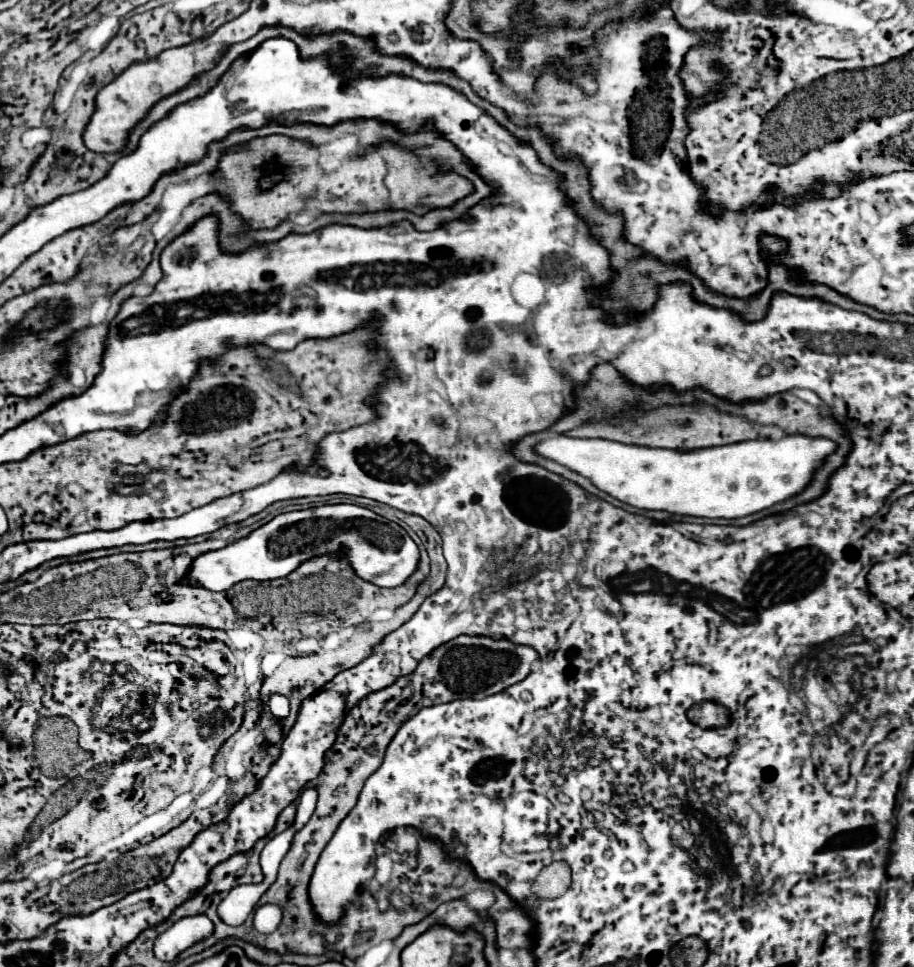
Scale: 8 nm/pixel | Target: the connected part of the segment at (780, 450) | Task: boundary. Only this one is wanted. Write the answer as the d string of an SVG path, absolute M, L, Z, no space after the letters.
M566 435L548 437L532 447L540 457L546 457L554 463L560 463L586 479L590 479L600 491L616 497L622 503L628 503L638 509L668 511L676 515L696 515L696 517L722 517L738 519L762 509L768 509L776 503L782 503L798 493L802 493L812 481L816 469L824 463L828 455L836 451L836 443L826 437L806 437L806 435L786 435L778 441L774 439L754 439L740 441L724 447L696 449L696 451L672 451L672 449L650 449L638 445L624 445L608 439L574 439Z

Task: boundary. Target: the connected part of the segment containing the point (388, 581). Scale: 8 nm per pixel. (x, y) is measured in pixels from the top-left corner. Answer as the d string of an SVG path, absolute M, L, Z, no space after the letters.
M320 505L320 507L312 507L312 509L304 509L304 511L282 513L282 515L274 517L270 523L252 531L248 537L244 537L244 539L240 539L240 541L236 541L236 543L232 543L224 549L208 551L208 553L196 557L192 567L190 567L190 573L186 575L186 581L190 581L192 585L202 585L210 591L226 591L234 583L240 583L244 579L270 581L270 579L286 577L294 569L298 569L302 563L314 559L314 557L320 557L320 555L338 555L340 559L346 559L360 579L374 583L378 587L398 587L398 585L402 585L416 571L418 559L420 559L416 543L410 539L410 535L400 525L396 525L396 523L388 525L384 517L376 515L374 511L370 511L366 507Z

